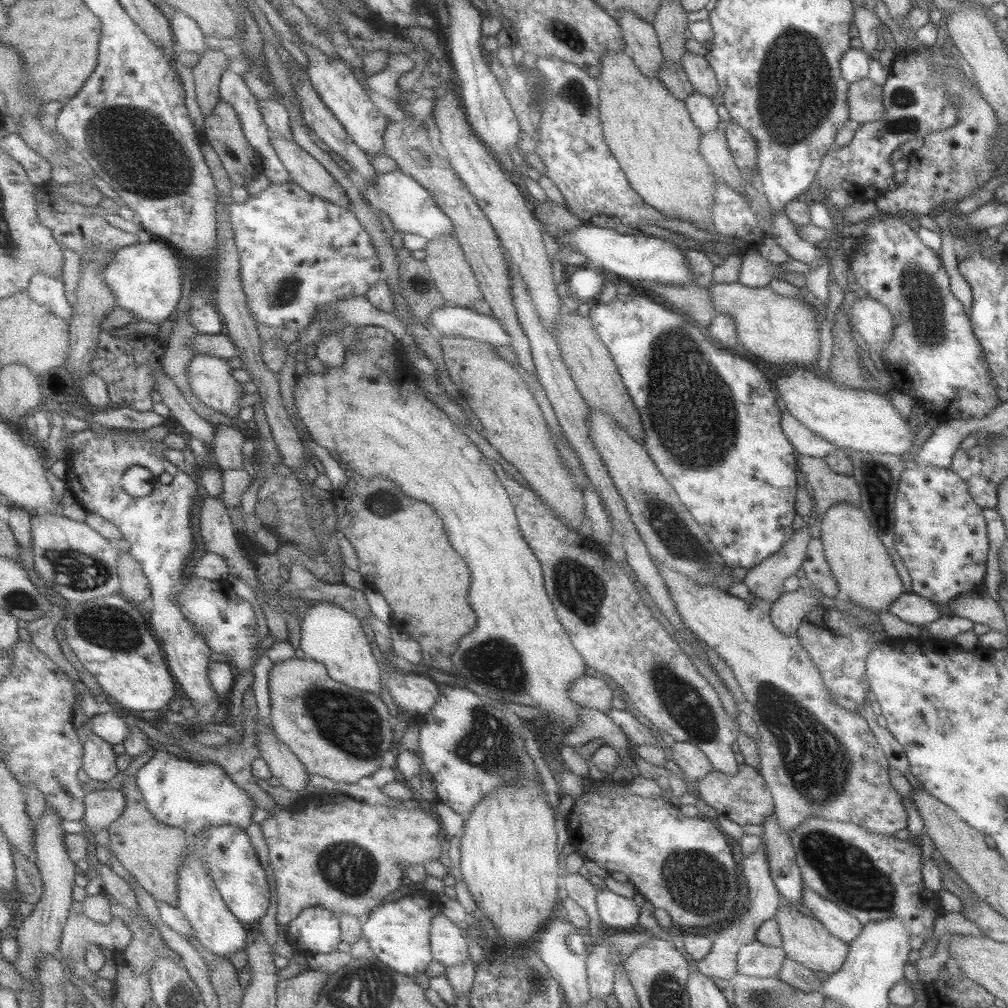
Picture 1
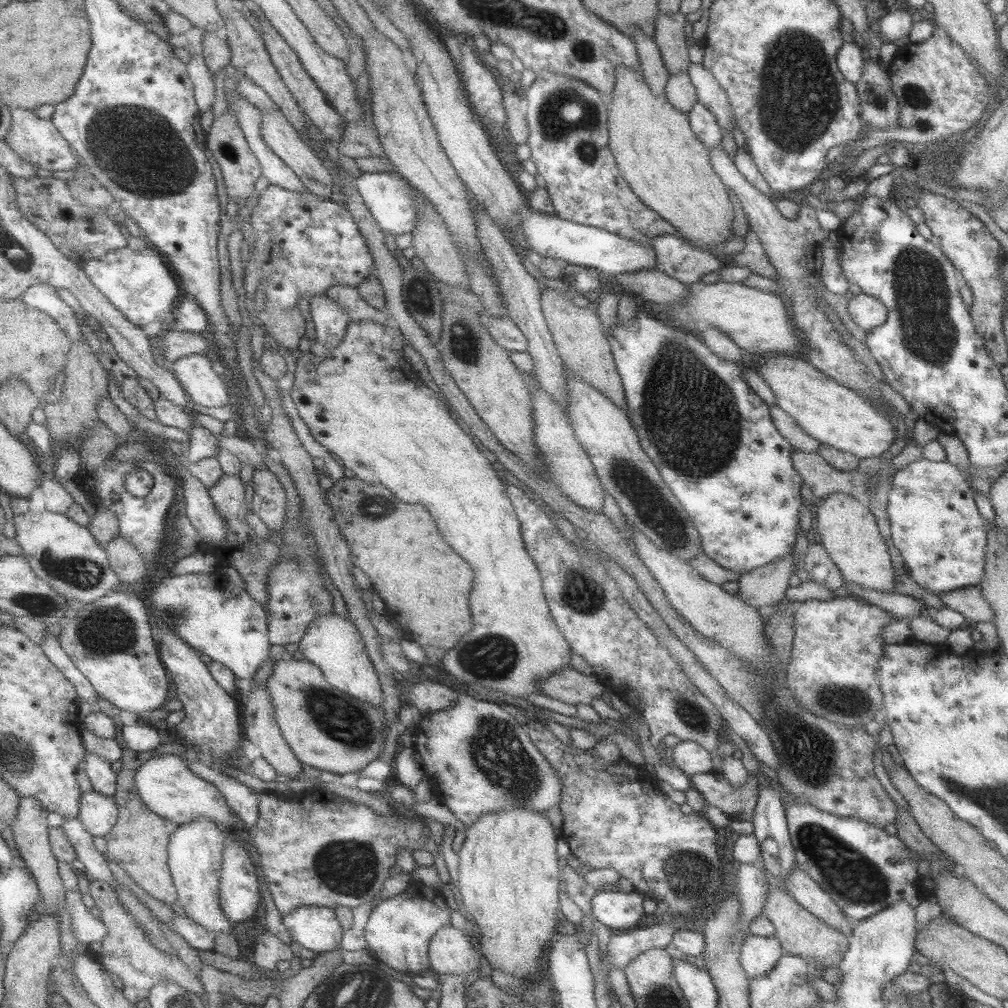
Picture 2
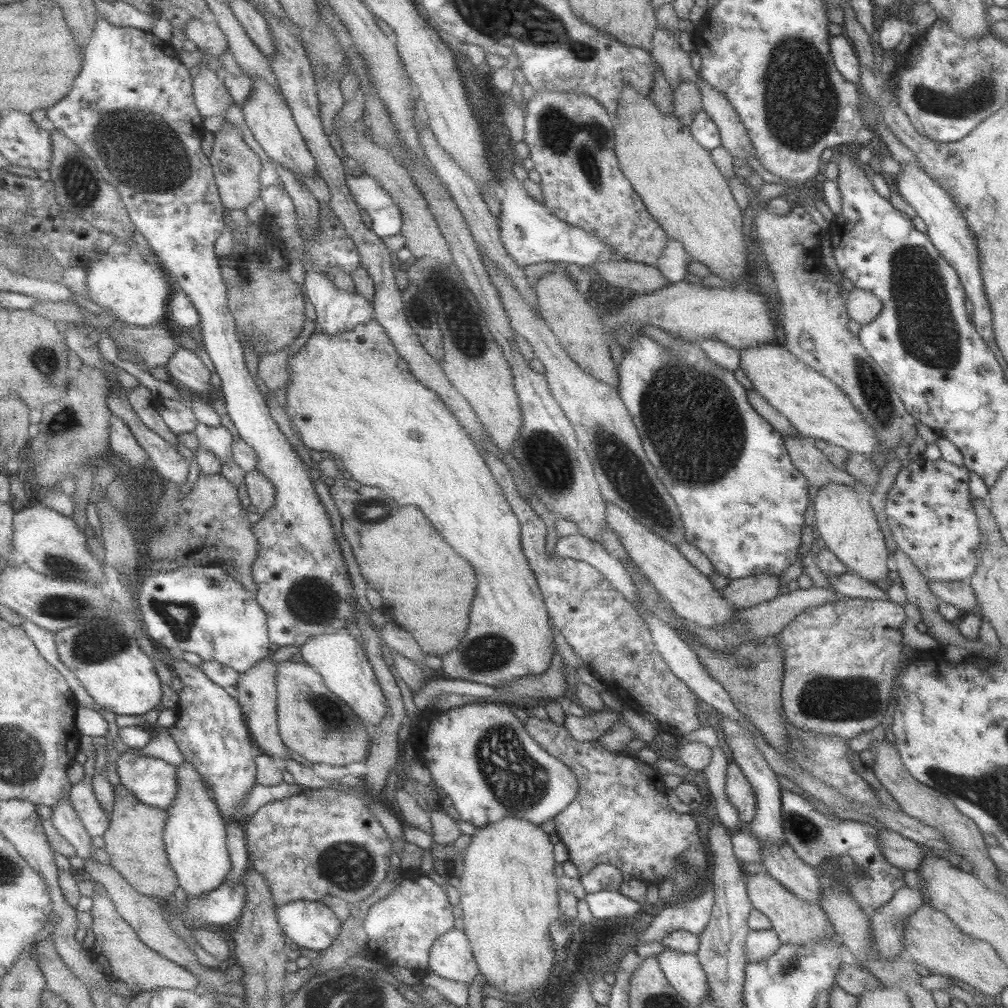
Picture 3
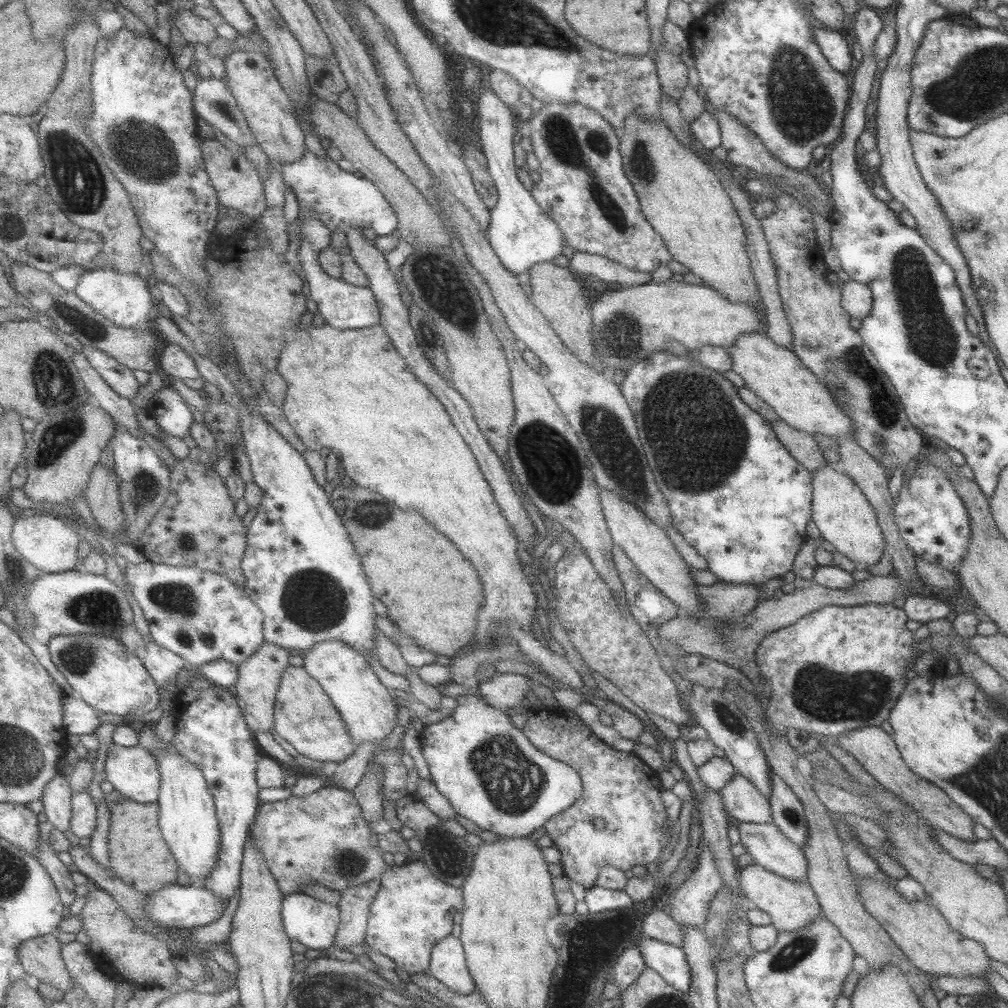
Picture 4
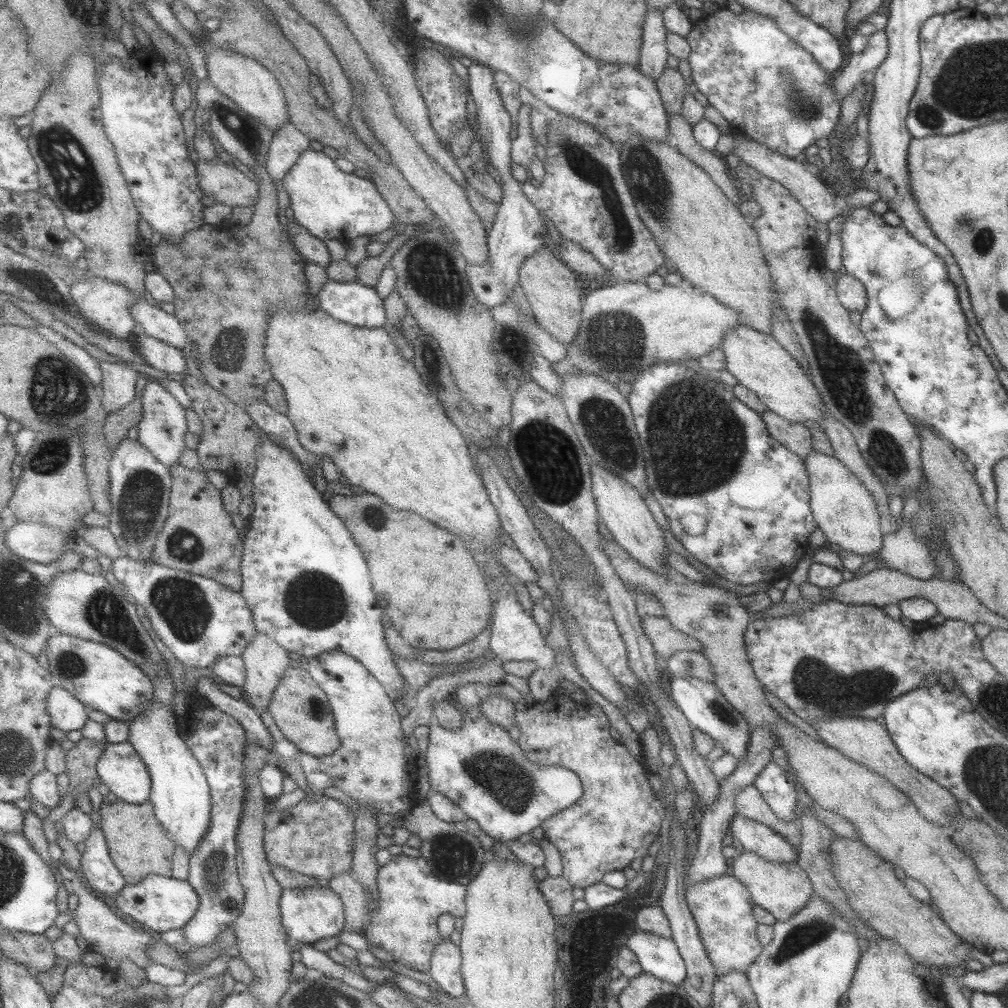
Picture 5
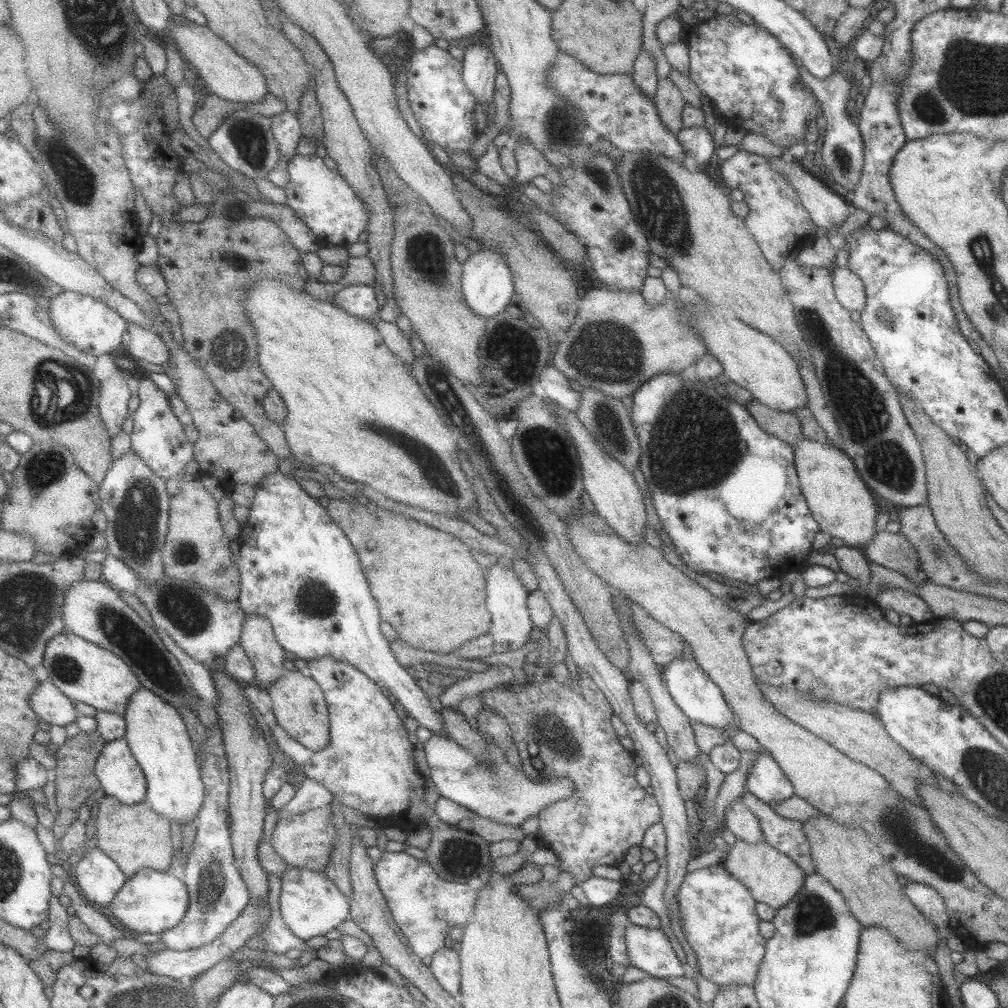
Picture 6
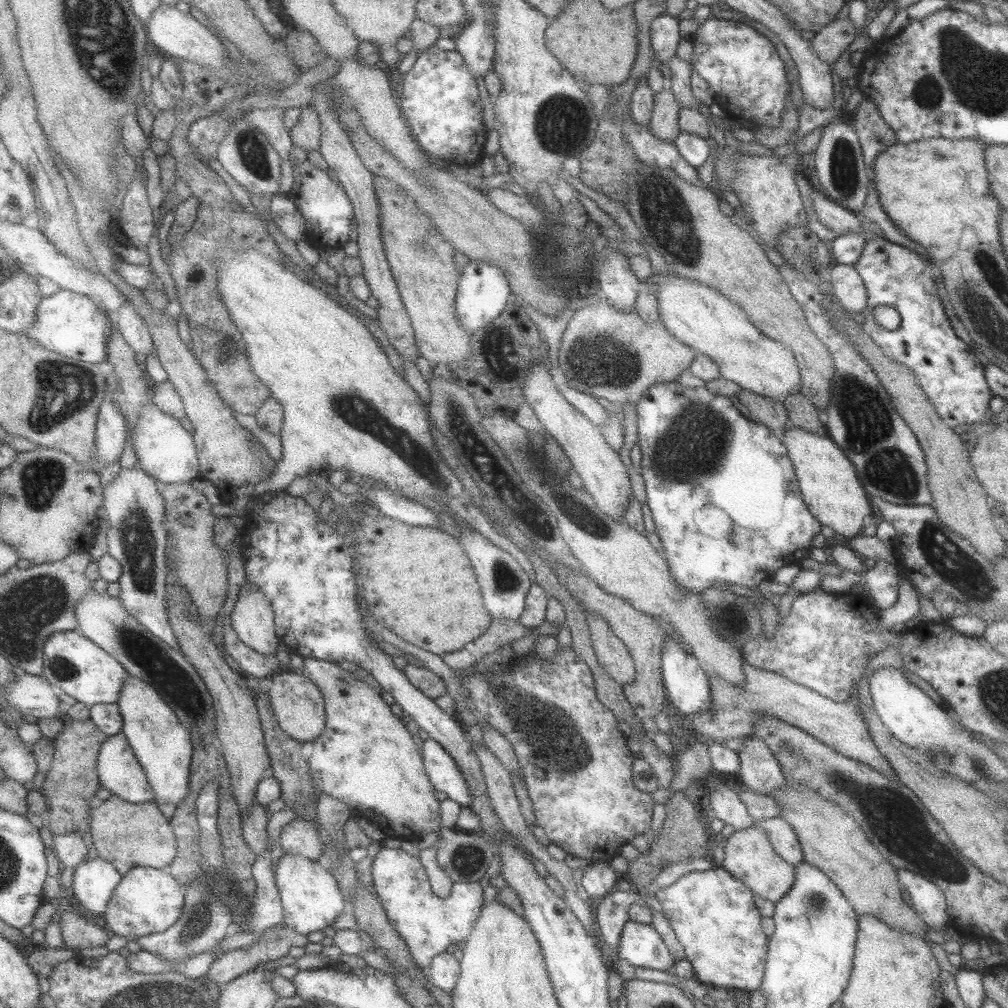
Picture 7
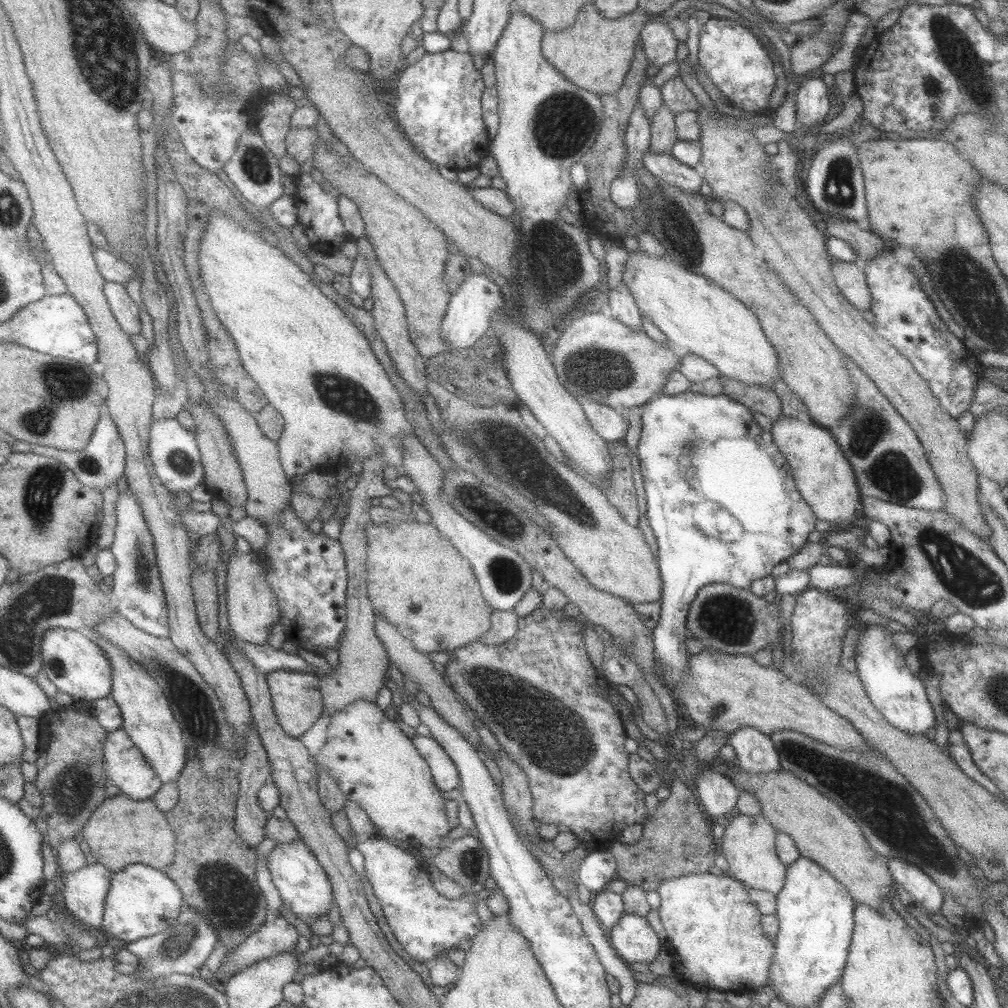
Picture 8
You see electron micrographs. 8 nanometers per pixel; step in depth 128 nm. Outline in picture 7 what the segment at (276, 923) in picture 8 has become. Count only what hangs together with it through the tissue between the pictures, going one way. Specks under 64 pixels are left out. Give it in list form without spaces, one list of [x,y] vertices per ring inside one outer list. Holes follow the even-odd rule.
[[[285,922],[271,926],[261,933],[257,944],[223,953],[212,965],[208,979],[217,986],[226,988],[230,982],[246,972],[253,971],[261,963],[283,959],[293,946],[307,946],[309,936],[299,934]]]

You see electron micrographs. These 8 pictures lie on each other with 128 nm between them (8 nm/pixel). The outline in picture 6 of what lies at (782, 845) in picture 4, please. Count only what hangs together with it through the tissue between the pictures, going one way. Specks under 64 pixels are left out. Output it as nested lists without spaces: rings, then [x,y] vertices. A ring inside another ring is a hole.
[[[742,796],[729,805],[724,813],[723,829],[730,830],[737,839],[745,842],[764,842],[757,818],[744,806]]]

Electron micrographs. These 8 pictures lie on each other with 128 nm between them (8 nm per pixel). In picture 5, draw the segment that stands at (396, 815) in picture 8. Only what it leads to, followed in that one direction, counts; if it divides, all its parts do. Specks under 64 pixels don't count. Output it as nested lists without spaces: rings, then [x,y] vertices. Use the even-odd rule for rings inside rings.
[[[342,650],[325,652],[322,655],[311,657],[308,660],[307,669],[313,676],[314,680],[320,685],[320,688],[323,688],[323,691],[329,696],[331,709],[334,710],[336,728],[338,728],[337,732],[339,733],[339,737],[342,738],[342,748],[338,752],[335,752],[335,755],[332,755],[331,757],[321,757],[317,771],[325,771],[325,773],[333,779],[333,786],[339,788],[351,798],[354,798],[358,804],[363,803],[363,805],[371,805],[371,807],[375,807],[379,813],[403,814],[407,810],[410,810],[410,808],[415,807],[418,800],[420,800],[417,790],[417,780],[419,780],[420,775],[412,764],[411,758],[405,754],[405,746],[407,746],[408,742],[407,738],[403,735],[403,730],[401,730],[401,720],[403,720],[403,718],[401,718],[401,714],[399,714],[399,710],[397,710],[395,702],[393,702],[393,700],[391,700],[391,696],[387,694],[387,687],[384,686],[382,682],[380,682],[378,678],[376,678],[374,674],[372,674],[370,670],[361,663],[361,661]]]

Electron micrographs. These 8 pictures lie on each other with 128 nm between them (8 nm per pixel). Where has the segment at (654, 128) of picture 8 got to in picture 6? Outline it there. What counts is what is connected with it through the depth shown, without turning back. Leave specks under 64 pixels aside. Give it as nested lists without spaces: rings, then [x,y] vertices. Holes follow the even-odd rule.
[[[663,77],[657,81],[656,92],[652,99],[661,123],[665,125],[667,131],[676,134],[683,127],[681,112],[686,103],[669,77]]]

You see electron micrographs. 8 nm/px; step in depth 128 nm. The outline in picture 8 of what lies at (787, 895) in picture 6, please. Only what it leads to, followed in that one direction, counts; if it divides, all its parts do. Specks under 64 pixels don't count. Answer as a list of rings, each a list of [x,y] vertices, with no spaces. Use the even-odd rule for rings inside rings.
[[[735,815],[729,817],[722,838],[718,840],[718,852],[724,856],[731,877],[738,880],[746,888],[765,890],[776,895],[785,884],[787,867],[779,861],[776,855],[774,830],[763,816]]]

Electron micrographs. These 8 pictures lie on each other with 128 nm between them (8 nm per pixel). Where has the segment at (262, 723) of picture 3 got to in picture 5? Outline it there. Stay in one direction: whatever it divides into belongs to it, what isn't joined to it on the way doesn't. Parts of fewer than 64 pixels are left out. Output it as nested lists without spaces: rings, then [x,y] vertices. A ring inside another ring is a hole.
[[[259,632],[242,654],[247,681],[241,688],[245,700],[260,714],[270,709],[275,690],[291,666],[289,651],[269,634]]]

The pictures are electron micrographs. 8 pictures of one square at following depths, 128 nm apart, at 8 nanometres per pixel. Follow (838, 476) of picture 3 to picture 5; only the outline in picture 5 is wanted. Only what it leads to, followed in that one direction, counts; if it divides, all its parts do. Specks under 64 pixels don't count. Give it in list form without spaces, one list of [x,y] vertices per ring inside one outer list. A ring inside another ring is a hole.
[[[769,410],[759,413],[759,415],[761,415],[768,433],[785,448],[802,459],[807,456],[807,452],[811,452],[811,435],[803,423],[789,422]]]

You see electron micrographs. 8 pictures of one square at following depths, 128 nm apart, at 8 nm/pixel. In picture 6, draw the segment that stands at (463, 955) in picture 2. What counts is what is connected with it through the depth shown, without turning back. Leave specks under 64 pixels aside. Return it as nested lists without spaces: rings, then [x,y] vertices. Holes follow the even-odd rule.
[[[443,948],[435,953],[432,971],[437,980],[454,997],[461,999],[462,959],[460,952],[451,948]]]

